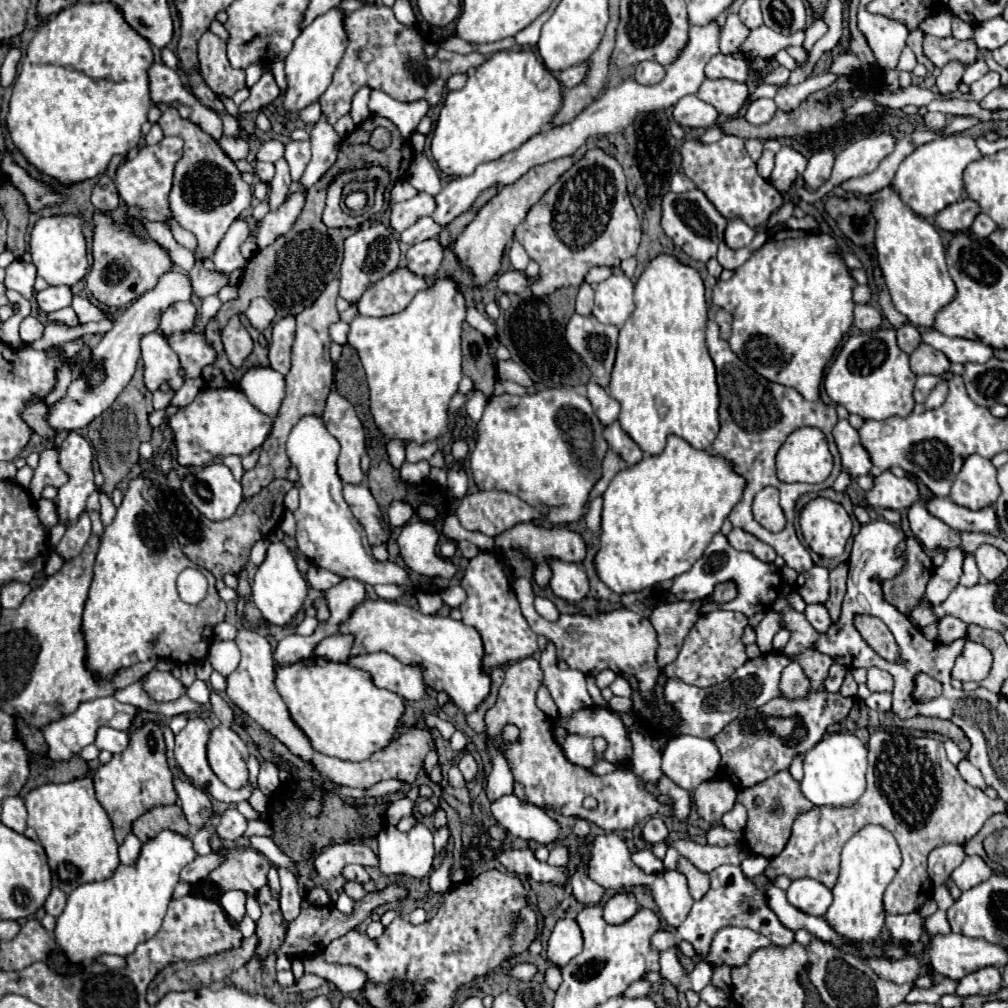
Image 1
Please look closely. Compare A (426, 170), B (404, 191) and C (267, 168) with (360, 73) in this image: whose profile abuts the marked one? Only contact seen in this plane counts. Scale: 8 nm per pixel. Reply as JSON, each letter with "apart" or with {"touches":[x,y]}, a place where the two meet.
{"A":"apart","B":"apart","C":"apart"}

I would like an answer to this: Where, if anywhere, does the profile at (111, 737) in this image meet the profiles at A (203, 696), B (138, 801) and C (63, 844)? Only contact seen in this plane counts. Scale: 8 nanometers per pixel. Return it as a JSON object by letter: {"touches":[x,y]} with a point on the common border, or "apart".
{"A":"apart","B":{"touches":[127,744]},"C":"apart"}

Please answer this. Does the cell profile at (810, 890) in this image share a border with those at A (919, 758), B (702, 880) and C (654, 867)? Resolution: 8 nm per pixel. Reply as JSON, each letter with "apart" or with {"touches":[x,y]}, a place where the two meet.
{"A":{"touches":[813,879]},"B":"apart","C":"apart"}

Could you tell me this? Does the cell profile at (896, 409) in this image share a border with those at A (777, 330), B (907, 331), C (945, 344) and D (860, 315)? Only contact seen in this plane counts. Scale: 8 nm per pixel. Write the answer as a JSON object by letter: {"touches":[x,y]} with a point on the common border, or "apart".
{"A":{"touches":[834,356]},"B":{"touches":[898,345]},"C":"apart","D":{"touches":[869,332]}}

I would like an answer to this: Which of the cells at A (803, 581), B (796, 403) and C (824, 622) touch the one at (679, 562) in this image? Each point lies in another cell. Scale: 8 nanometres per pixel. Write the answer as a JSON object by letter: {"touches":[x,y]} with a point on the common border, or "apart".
{"A":"apart","B":{"touches":[737,473]},"C":"apart"}

